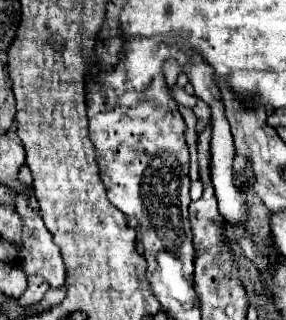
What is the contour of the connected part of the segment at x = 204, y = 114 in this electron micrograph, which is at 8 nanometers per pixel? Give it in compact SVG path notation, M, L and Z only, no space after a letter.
M198 100L196 106L194 106L194 114L198 118L198 126L196 128L198 128L198 132L202 132L204 126L208 126L208 122L210 122L210 108L208 108L208 104Z

